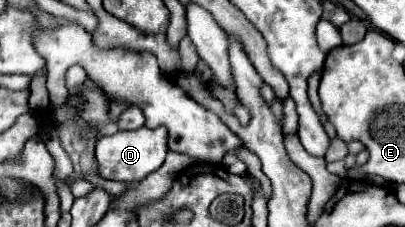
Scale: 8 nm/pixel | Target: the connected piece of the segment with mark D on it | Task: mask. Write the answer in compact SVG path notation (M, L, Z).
M140 127L136 131L118 131L114 135L100 137L96 143L96 161L100 167L100 175L104 179L114 179L124 183L142 181L146 175L162 167L168 153L166 141L168 141L168 131L164 127L156 129Z

